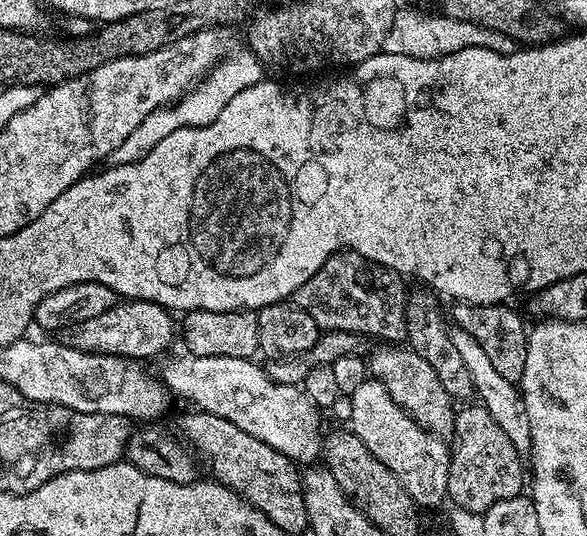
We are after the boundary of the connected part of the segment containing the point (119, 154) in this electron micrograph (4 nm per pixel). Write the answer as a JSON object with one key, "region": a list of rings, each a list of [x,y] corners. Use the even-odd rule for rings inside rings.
{"region":[[[250,50],[238,52],[228,56],[226,60],[219,61],[211,75],[192,88],[182,100],[176,100],[174,104],[166,108],[158,108],[153,114],[149,114],[149,118],[145,118],[145,122],[141,122],[141,126],[137,126],[137,130],[133,130],[133,134],[129,134],[129,138],[125,138],[125,142],[121,142],[121,146],[115,151],[113,157],[114,163],[131,164],[133,161],[141,159],[142,156],[153,150],[153,146],[157,146],[157,142],[161,142],[161,138],[169,138],[169,134],[173,134],[173,130],[212,124],[217,118],[217,114],[221,114],[221,110],[225,110],[225,106],[229,106],[229,98],[233,98],[233,94],[241,94],[241,90],[264,79],[263,63],[256,58],[255,53]]]}

